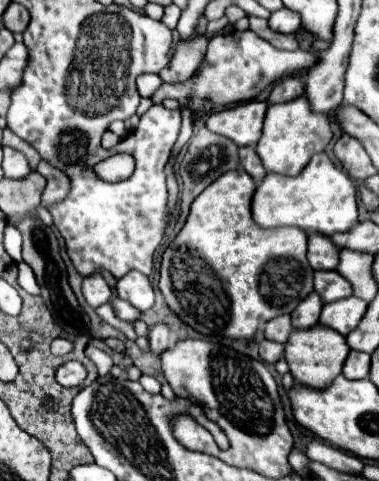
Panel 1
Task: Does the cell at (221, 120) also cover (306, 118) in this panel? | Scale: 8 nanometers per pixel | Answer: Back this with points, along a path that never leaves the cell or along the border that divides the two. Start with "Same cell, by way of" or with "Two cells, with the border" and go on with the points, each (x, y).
Two cells, with the border (254, 145), (257, 145), (257, 142), (260, 140), (260, 137), (262, 136), (262, 127), (265, 119), (265, 114), (267, 113), (267, 108), (270, 105)

